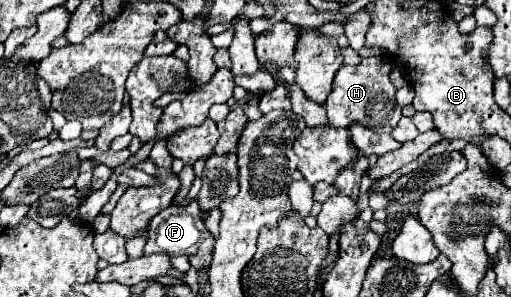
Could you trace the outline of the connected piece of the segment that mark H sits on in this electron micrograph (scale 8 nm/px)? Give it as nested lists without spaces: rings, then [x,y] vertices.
[[[373,56],[363,58],[359,66],[341,66],[333,90],[325,102],[327,118],[335,128],[349,128],[351,124],[361,124],[371,130],[393,132],[397,122],[401,120],[401,106],[395,102],[397,88],[389,80],[391,74],[391,58],[389,56]]]

